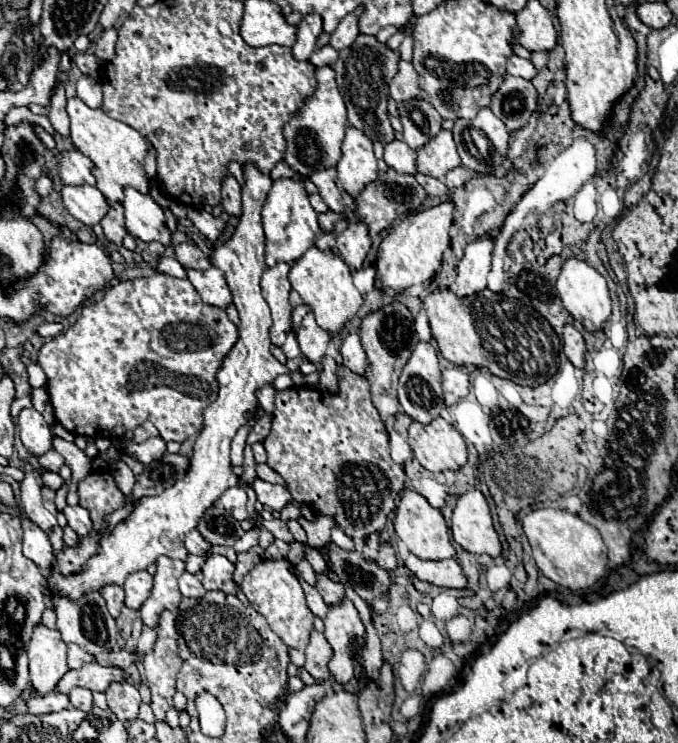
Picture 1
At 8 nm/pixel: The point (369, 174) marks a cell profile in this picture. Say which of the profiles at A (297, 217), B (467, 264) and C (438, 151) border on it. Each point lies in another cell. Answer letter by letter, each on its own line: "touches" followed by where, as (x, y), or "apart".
A: apart
B: apart
C: apart

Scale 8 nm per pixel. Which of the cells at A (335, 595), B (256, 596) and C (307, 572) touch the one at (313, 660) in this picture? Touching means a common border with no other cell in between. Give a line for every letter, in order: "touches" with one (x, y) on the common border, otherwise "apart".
A: apart
B: touches (309, 640)
C: apart

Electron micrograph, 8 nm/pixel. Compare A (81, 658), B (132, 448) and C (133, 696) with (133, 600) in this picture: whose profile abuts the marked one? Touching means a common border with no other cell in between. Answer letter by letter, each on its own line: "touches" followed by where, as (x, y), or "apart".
A: apart
B: apart
C: apart

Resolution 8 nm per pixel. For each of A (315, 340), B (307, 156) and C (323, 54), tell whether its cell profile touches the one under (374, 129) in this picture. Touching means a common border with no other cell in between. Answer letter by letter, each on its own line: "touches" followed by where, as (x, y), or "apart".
A: apart
B: touches (341, 95)
C: touches (337, 58)

